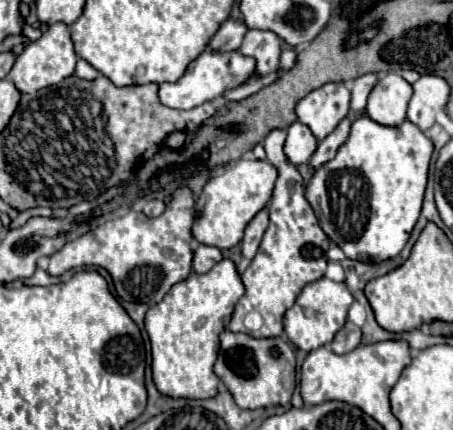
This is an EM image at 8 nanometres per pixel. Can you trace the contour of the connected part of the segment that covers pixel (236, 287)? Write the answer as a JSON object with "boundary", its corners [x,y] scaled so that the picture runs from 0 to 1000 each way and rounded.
{"boundary":[[[492,602],[461,635],[422,635],[417,649],[382,663],[360,700],[325,723],[320,765],[333,788],[338,886],[360,919],[382,928],[461,928],[483,914],[483,877],[470,867],[483,774],[501,760],[536,677],[514,607]]]}

